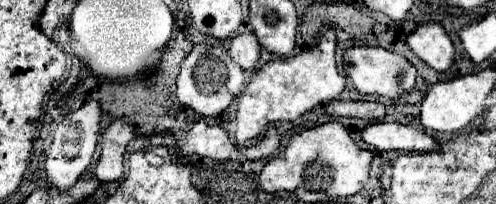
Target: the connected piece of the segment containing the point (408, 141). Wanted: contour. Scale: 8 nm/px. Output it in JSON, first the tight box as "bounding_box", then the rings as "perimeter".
{"bounding_box":[361,122,435,152],"perimeter":[[[377,122],[363,128],[361,138],[375,150],[403,150],[403,152],[429,152],[435,140],[417,128],[399,122]]]}

